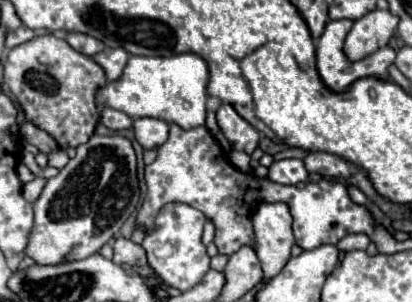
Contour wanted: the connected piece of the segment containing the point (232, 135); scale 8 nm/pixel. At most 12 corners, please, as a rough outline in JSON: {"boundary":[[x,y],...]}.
{"boundary":[[231,104],[217,124],[235,150],[253,154],[259,132]]}

